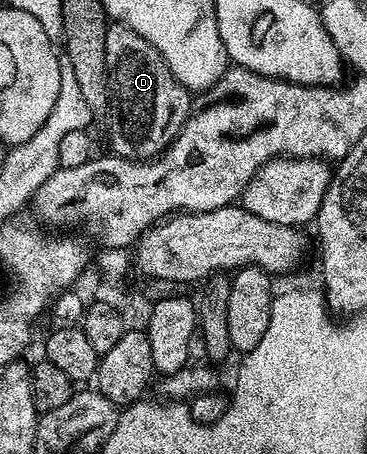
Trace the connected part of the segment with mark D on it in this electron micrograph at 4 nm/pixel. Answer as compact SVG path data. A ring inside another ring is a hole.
M114 24L106 31L104 40L104 60L106 61L106 91L110 93L110 146L115 155L131 160L149 160L157 158L162 151L174 143L175 136L182 131L182 125L192 113L190 106L191 91L179 84L176 76L168 68L166 61L132 28Z

